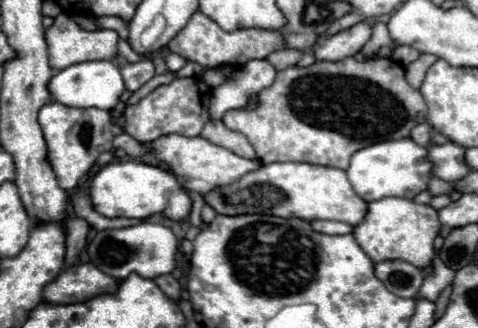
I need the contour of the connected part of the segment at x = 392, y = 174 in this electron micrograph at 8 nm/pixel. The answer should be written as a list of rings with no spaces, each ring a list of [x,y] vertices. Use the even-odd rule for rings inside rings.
[[[411,138],[371,144],[353,154],[351,164],[347,168],[347,178],[357,196],[361,196],[365,202],[381,200],[385,196],[413,198],[427,188],[427,182],[431,178],[431,164],[427,164],[425,154],[427,148],[415,144]]]

